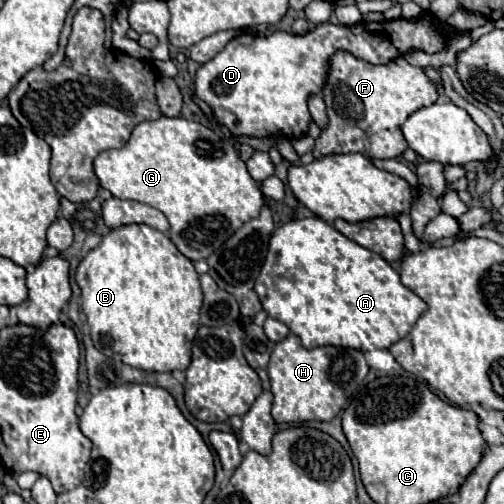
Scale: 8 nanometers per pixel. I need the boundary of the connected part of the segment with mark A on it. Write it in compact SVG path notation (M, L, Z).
M316 216L290 220L272 232L268 254L260 268L260 276L256 278L254 290L268 316L286 324L290 332L302 340L304 348L356 348L364 352L365 358L366 352L388 350L390 344L404 338L428 308L422 298L400 282L398 272L382 256L348 240L334 226Z

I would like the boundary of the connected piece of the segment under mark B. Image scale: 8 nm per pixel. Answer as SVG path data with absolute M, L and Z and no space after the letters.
M128 224L110 230L100 246L90 250L78 264L76 284L82 290L82 310L90 326L92 342L100 352L106 356L120 354L124 364L150 372L186 370L190 366L190 348L198 330L202 290L194 264L180 254L166 234L146 224Z

